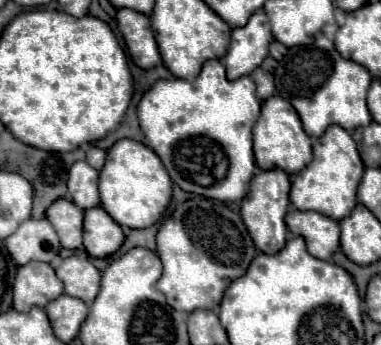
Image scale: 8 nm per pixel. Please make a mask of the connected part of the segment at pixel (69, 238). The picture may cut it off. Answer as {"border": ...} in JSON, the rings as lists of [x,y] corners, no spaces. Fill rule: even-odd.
{"border":[[[57,200],[47,208],[47,220],[59,234],[63,248],[81,248],[83,246],[83,210],[77,208],[71,200]]]}

